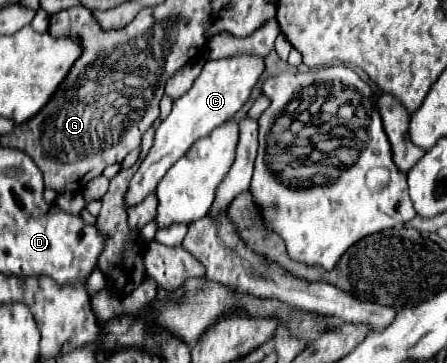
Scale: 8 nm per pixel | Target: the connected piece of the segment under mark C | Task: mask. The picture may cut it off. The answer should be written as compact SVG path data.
M240 55L240 57L226 57L226 59L216 59L216 61L206 61L200 77L194 81L192 89L178 97L172 103L172 111L166 119L156 129L154 143L142 161L140 169L134 173L130 179L130 187L124 195L124 207L136 207L142 203L150 193L156 191L156 185L164 177L164 173L202 137L208 137L216 127L226 123L228 119L234 117L242 109L242 105L248 101L252 87L256 85L258 77L264 71L264 60L252 55Z

